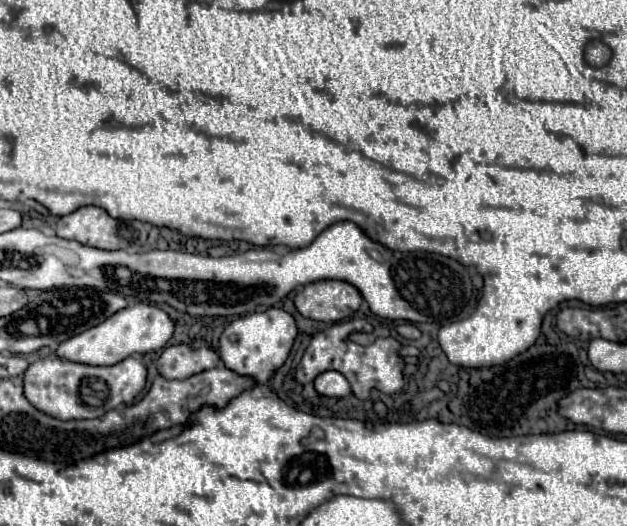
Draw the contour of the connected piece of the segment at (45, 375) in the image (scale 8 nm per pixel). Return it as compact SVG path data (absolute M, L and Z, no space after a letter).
M52 356L28 366L24 374L24 394L38 410L60 420L98 418L118 404L130 404L146 386L146 376L146 366L132 356L114 366L88 366Z

